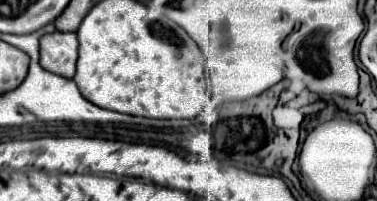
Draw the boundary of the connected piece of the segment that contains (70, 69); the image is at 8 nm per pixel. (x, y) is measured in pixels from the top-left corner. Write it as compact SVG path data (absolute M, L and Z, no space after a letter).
M48 33L40 39L40 65L60 77L74 77L78 59L76 33Z

